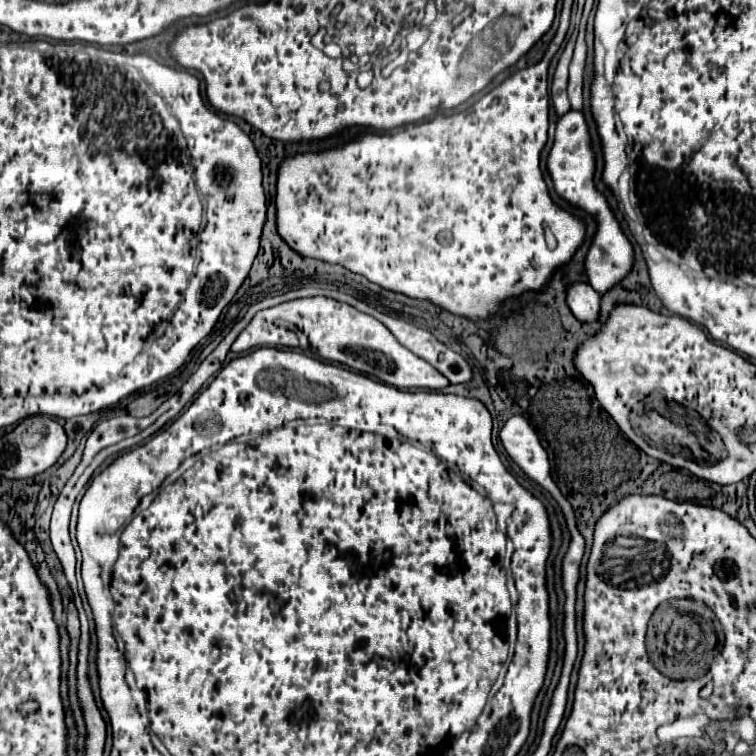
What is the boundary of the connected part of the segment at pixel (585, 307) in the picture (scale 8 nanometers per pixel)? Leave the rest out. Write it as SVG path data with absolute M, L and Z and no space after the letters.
M583 281L569 283L567 305L579 321L583 323L595 321L599 315L599 293L589 283L583 283Z

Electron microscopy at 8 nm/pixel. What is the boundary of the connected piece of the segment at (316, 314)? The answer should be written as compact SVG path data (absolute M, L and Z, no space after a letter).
M305 297L293 299L269 309L259 311L251 323L241 331L235 339L231 351L243 353L253 347L289 347L311 351L313 355L343 363L359 373L373 375L387 385L395 385L399 389L443 389L449 381L427 361L413 355L405 349L393 335L387 331L383 323L375 317L357 311L355 307L329 299L329 297Z

